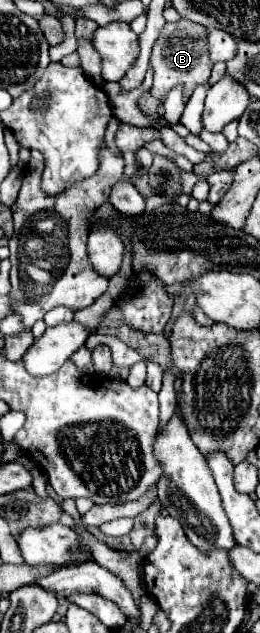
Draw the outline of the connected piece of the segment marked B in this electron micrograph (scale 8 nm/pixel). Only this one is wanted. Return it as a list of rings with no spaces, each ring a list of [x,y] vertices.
[[[180,19],[176,23],[164,25],[160,37],[154,43],[152,57],[150,57],[150,65],[154,67],[154,83],[152,83],[150,91],[152,91],[152,95],[156,95],[160,99],[160,103],[164,101],[166,93],[176,85],[184,87],[184,99],[188,101],[194,87],[210,77],[212,63],[208,59],[206,33],[208,33],[206,27],[196,25],[194,21],[188,21],[188,19]]]

